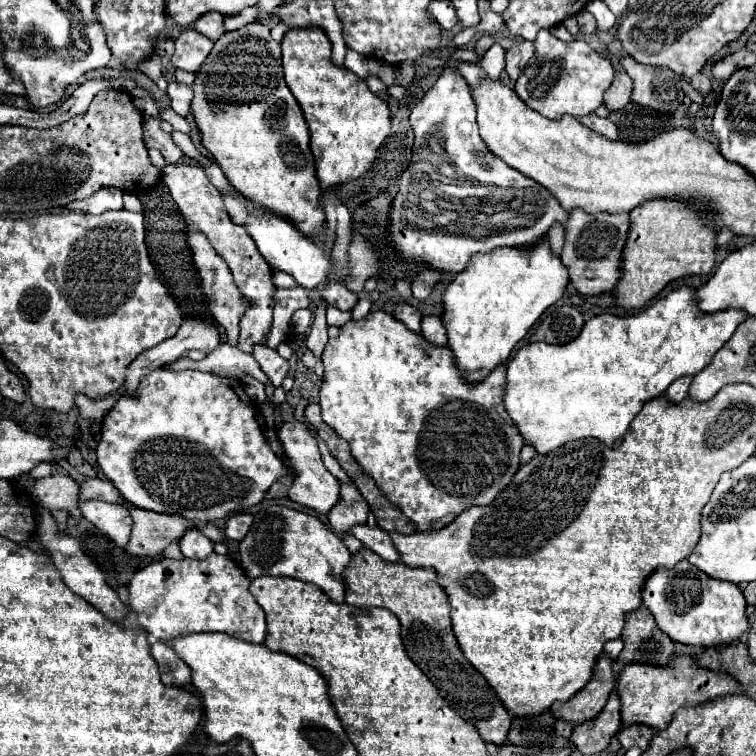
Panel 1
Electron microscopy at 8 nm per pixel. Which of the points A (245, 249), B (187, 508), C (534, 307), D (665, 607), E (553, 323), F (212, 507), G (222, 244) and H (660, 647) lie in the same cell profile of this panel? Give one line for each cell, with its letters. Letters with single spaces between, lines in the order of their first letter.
A G
B F
C
D
E
H

